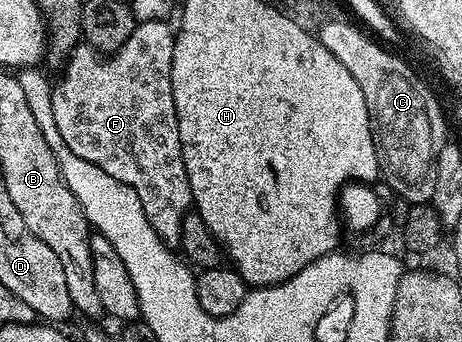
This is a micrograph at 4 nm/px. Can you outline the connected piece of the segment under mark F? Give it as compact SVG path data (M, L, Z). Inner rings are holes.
M168 20L137 21L127 41L108 55L86 43L79 43L65 58L60 70L61 78L52 82L51 115L55 119L55 127L59 127L59 135L63 135L63 143L67 143L67 147L71 147L79 159L95 163L95 167L107 171L111 179L119 179L119 183L131 187L131 191L139 195L147 223L151 223L151 227L166 245L173 247L180 242L181 224L191 212L193 196L183 163L179 123L171 87L175 33L171 25L169 29L169 24Z

